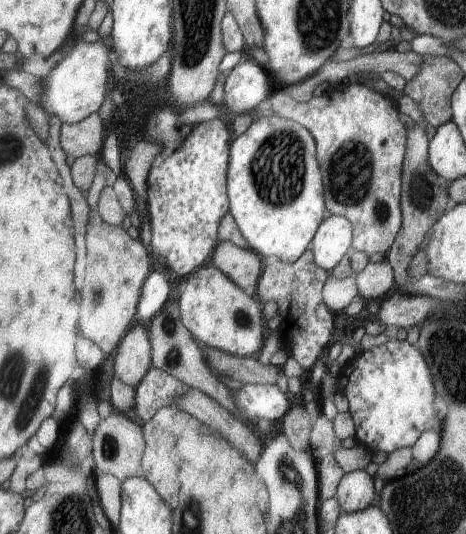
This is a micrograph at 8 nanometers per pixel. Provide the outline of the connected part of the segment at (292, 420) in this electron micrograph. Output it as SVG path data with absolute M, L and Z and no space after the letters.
M295 403L279 420L281 433L288 439L288 443L296 451L305 451L310 448L307 435L311 429L311 419L301 403Z

